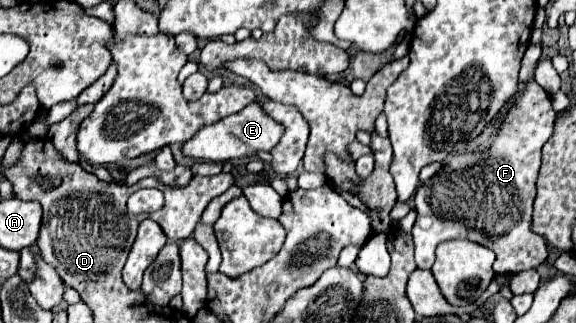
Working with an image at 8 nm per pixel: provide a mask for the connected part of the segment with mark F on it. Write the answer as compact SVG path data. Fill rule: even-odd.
M540 47L526 49L520 69L520 83L524 83L524 89L516 103L508 109L508 115L502 119L502 131L491 138L488 147L482 150L479 147L473 152L458 152L458 155L454 155L444 165L442 171L438 171L428 183L422 183L418 187L418 193L414 195L418 219L412 229L418 269L430 269L434 263L434 249L450 239L470 239L490 247L496 253L494 271L502 275L514 275L526 269L534 269L548 257L546 241L532 231L532 203L536 197L536 179L540 171L540 149L550 139L556 119L550 95L534 81L534 67L540 55Z

